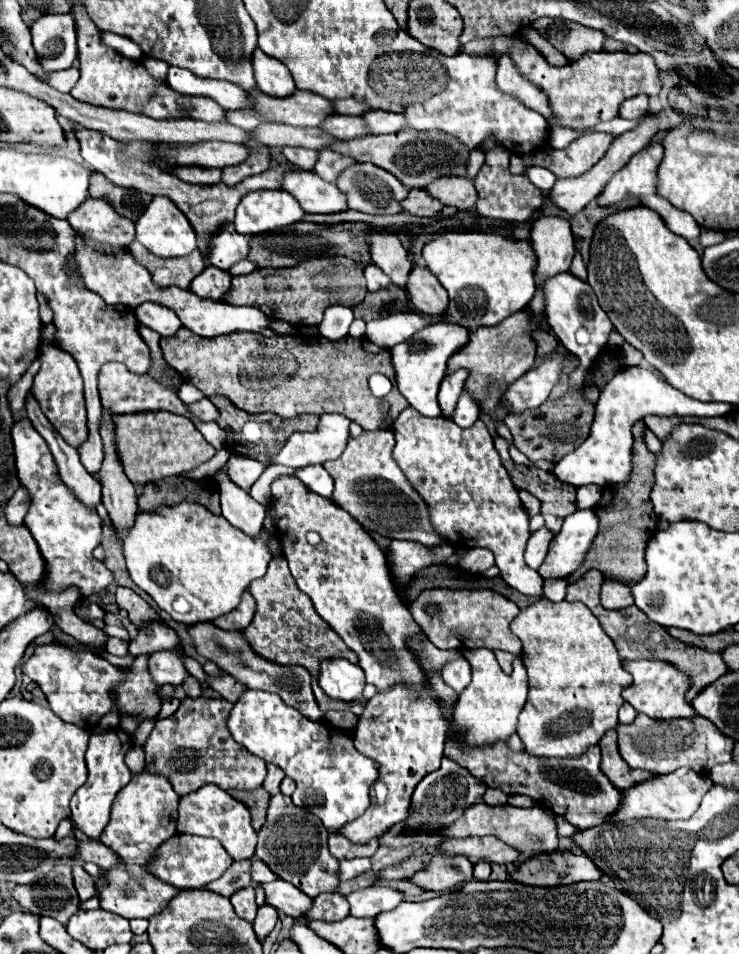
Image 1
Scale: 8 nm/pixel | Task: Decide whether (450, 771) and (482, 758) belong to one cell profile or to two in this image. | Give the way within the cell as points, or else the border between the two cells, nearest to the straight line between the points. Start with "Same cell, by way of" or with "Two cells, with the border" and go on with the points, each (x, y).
Two cells, with the border (445, 756), (455, 758), (472, 775), (483, 781), (487, 788)

